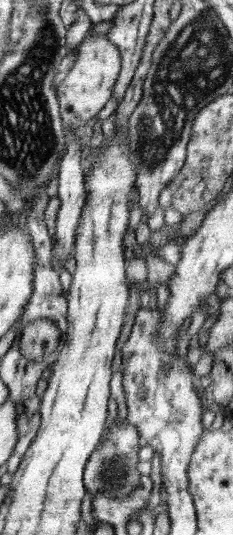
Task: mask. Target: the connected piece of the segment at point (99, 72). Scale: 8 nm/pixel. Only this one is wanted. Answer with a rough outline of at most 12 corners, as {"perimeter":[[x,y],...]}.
{"perimeter":[[88,31],[56,90],[62,125],[105,107],[121,70],[108,35]]}

